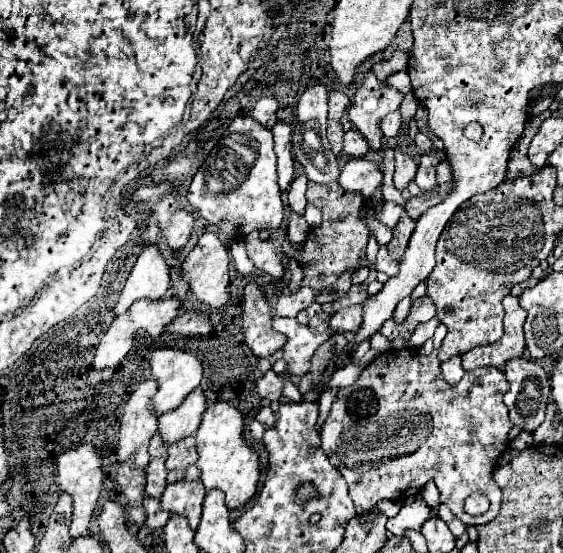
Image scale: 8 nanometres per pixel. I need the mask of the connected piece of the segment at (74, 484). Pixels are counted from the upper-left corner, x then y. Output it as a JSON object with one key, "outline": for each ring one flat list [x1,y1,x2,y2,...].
{"outline":[[88,443,88,447,76,447,58,456,58,481,60,481,60,489,68,495,72,495,74,499,74,515,72,515,72,525,70,525,70,533,72,537,80,537,86,535,90,529,90,521,94,517,96,511,96,503,98,497,102,493,102,483,104,483,104,471,102,471,102,455,100,449,92,443]]}

